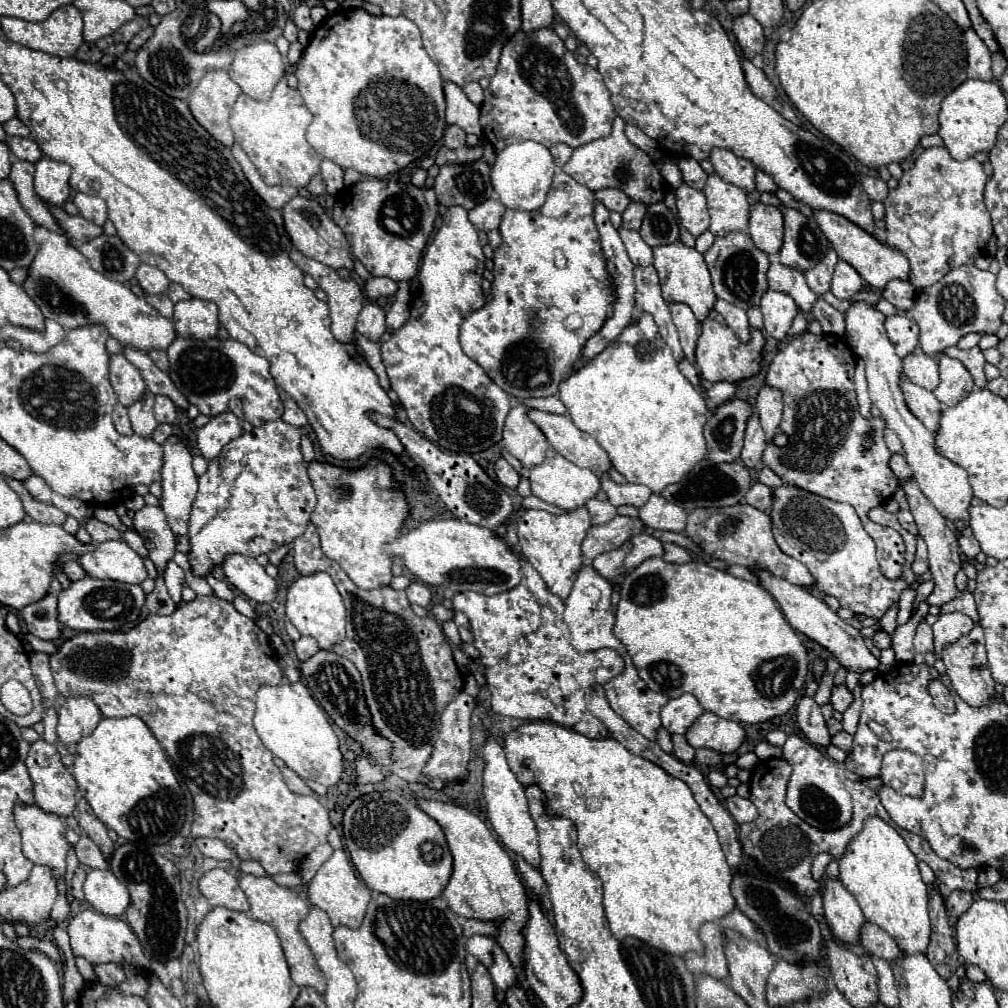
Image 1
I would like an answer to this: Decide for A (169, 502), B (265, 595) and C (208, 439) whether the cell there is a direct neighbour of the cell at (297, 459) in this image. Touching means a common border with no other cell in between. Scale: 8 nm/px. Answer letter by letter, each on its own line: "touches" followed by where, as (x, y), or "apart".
A: touches (191, 506)
B: touches (238, 554)
C: touches (224, 446)

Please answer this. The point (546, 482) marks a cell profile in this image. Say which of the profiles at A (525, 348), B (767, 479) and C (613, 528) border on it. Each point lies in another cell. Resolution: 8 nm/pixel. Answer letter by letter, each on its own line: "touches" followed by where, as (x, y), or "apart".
A: apart
B: apart
C: apart

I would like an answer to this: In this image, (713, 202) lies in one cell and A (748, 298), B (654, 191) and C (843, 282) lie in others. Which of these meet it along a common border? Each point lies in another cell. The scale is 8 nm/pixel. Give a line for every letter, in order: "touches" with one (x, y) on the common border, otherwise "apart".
A: touches (731, 232)
B: apart
C: apart

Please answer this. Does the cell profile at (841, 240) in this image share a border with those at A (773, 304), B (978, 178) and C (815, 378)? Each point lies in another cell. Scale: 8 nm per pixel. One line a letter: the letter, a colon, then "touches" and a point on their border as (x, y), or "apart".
A: apart
B: touches (902, 254)
C: apart

